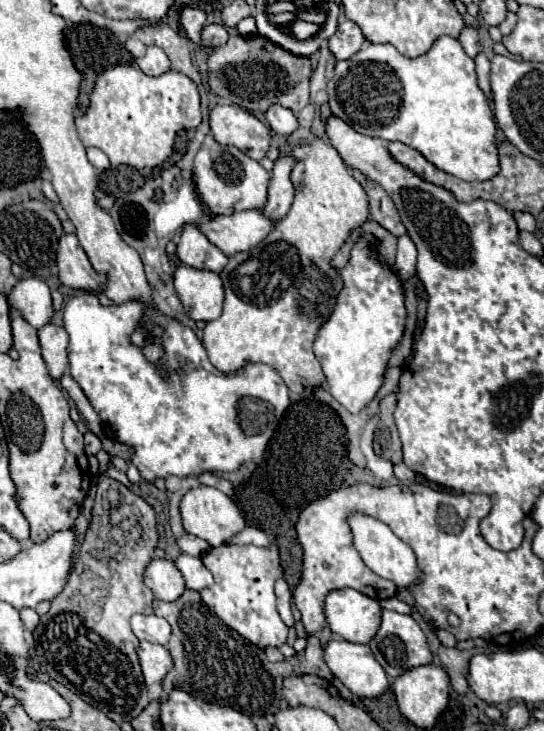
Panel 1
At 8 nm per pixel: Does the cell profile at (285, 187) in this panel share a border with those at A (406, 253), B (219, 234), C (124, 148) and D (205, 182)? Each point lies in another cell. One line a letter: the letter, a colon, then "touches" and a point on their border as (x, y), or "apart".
A: apart
B: touches (266, 217)
C: apart
D: touches (267, 190)

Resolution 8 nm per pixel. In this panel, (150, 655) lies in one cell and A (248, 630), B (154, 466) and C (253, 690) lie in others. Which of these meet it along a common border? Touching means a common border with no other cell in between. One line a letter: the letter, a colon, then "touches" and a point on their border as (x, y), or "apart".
A: apart
B: apart
C: touches (172, 663)

